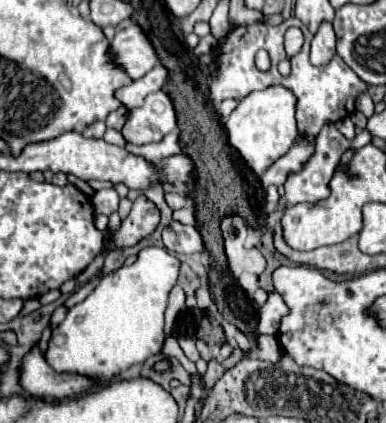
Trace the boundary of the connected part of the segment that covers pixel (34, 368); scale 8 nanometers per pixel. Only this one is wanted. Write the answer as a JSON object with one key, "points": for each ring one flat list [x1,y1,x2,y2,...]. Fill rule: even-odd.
{"points":[[34,345,24,357,20,365,20,387,24,393,30,393,34,397,52,397,52,399,64,399,82,391,88,391,94,387,94,383,88,377,80,375,66,375,56,373,44,359,38,345]]}

